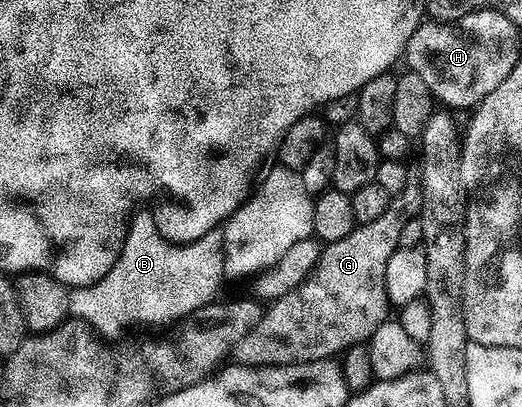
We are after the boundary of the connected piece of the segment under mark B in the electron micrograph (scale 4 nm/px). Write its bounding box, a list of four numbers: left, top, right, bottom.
[67,211,225,339]

